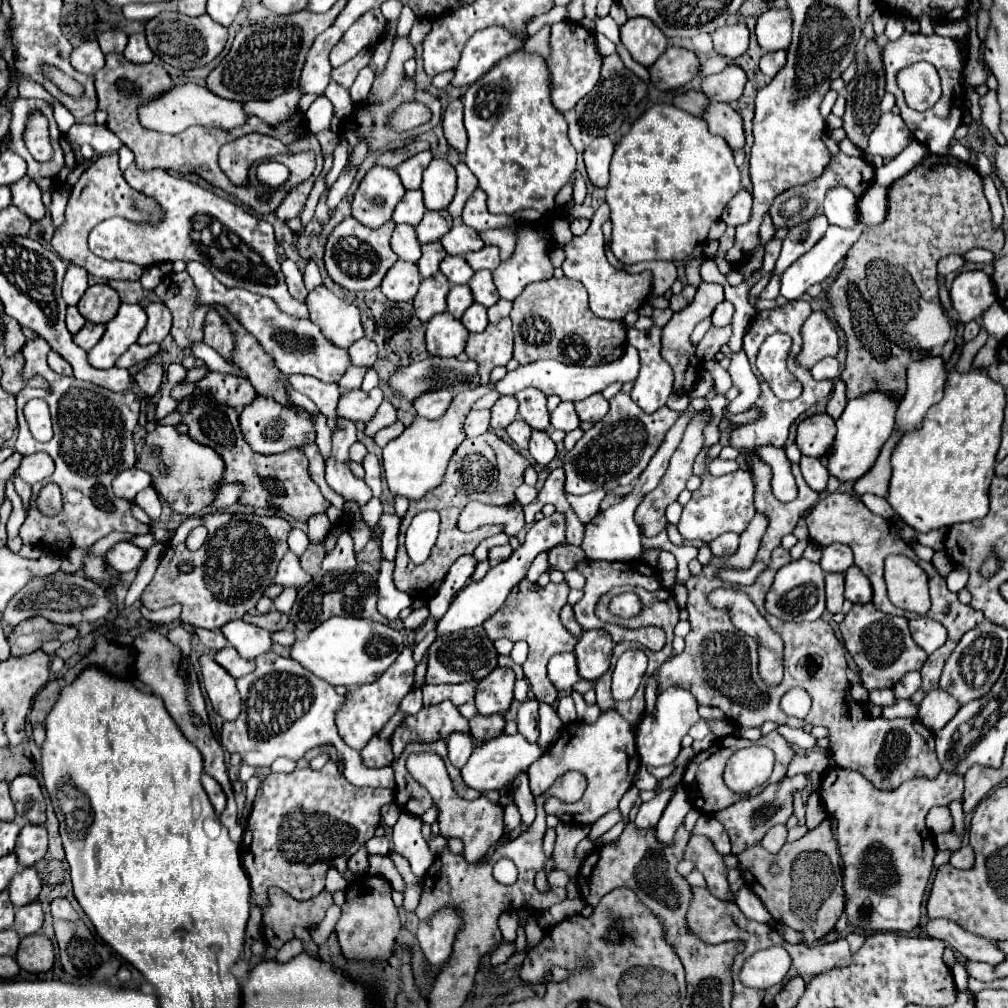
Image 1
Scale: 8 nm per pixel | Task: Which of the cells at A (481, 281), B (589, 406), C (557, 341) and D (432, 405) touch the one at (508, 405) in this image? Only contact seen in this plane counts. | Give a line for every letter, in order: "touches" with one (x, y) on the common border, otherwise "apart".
A: apart
B: apart
C: apart
D: apart

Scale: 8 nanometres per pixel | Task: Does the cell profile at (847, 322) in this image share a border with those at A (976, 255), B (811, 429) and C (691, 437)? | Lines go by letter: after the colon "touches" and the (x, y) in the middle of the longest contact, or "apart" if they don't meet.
A: touches (974, 248)
B: apart
C: apart

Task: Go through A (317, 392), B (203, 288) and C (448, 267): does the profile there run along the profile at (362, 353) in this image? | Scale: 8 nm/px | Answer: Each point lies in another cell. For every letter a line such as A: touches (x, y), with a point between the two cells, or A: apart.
A: apart
B: touches (349, 356)
C: apart

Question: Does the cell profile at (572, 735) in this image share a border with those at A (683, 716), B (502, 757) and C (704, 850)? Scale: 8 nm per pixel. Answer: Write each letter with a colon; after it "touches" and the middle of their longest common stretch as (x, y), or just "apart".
A: touches (634, 741)
B: touches (535, 760)
C: apart

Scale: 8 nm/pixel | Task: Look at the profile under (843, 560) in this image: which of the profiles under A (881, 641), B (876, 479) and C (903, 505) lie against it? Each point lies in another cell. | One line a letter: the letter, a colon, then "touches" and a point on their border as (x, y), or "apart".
A: apart
B: apart
C: apart

